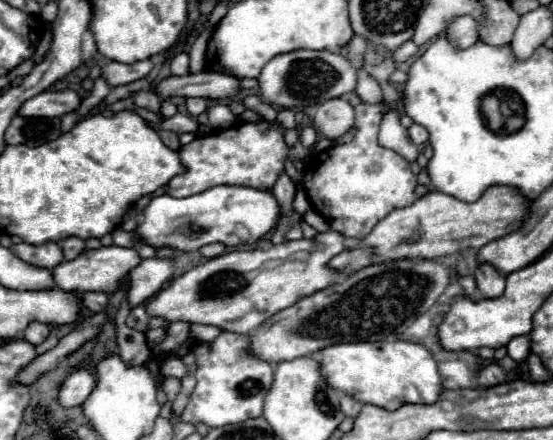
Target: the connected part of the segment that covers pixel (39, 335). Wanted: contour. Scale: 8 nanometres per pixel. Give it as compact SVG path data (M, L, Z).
M31 322L27 326L27 330L23 332L23 340L31 342L31 344L41 344L47 336L49 336L51 328L47 324L41 324L41 322Z

